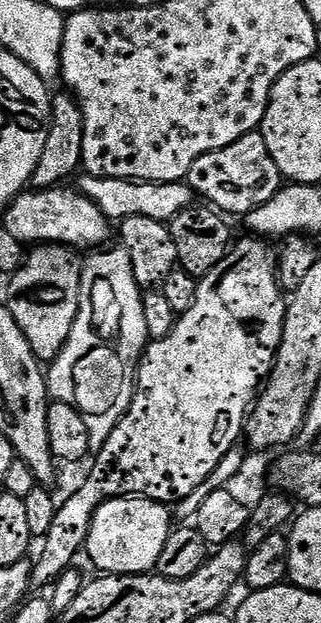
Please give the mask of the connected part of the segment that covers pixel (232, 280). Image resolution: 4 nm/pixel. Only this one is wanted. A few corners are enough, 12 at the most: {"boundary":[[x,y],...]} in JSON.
{"boundary":[[237,240],[61,500],[30,575],[75,566],[100,505],[173,505],[243,438],[288,302]]}

